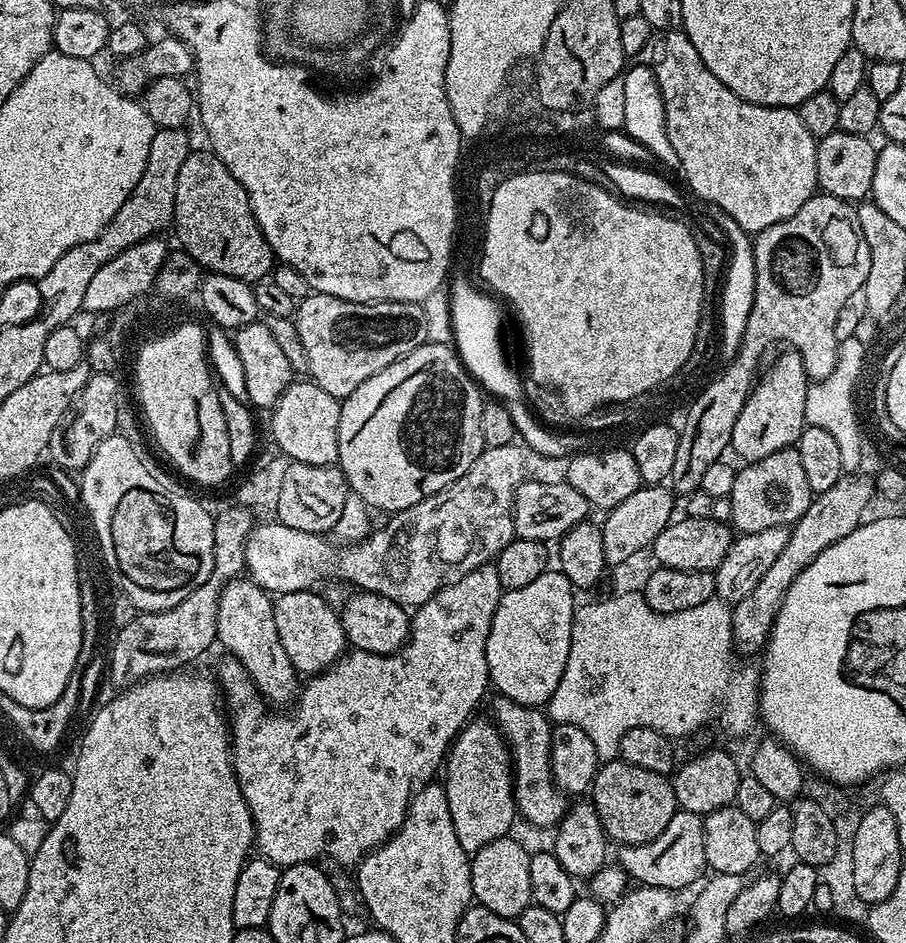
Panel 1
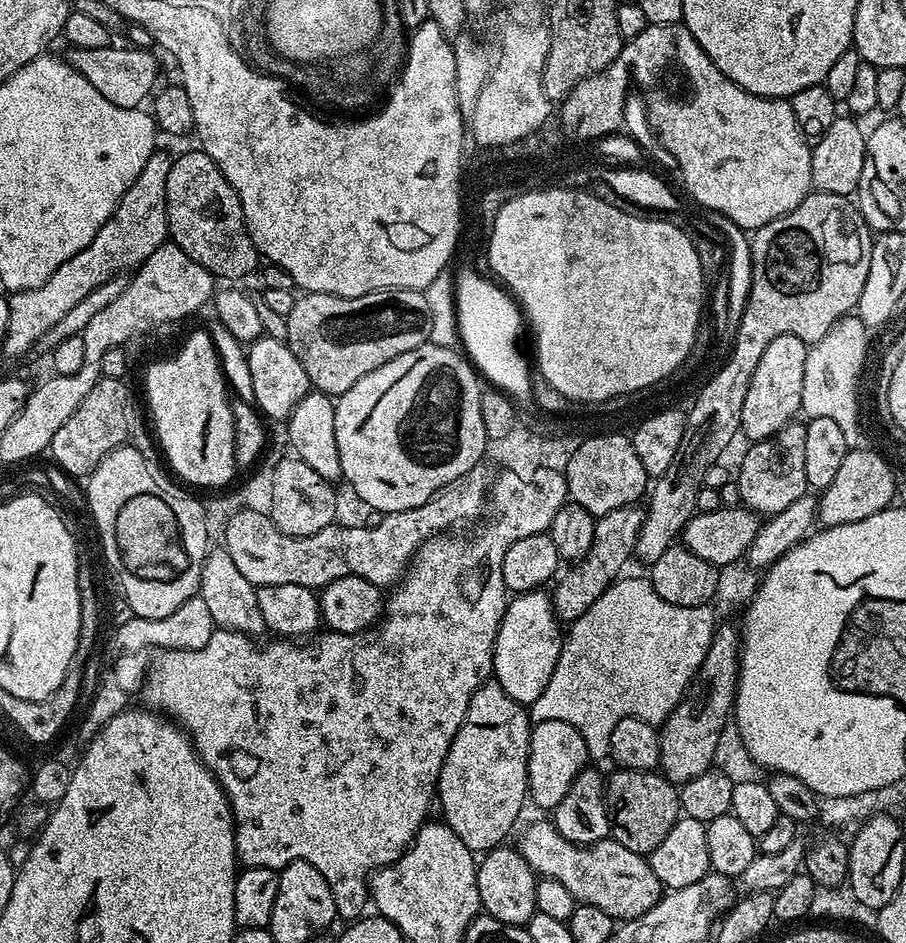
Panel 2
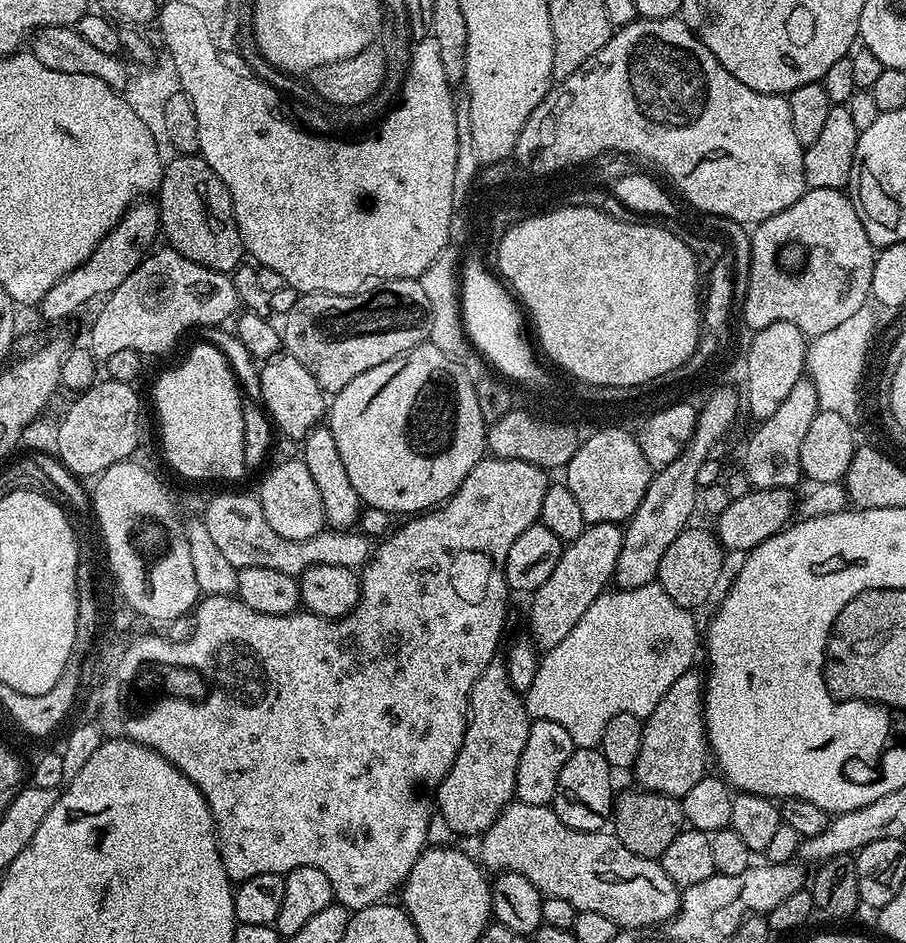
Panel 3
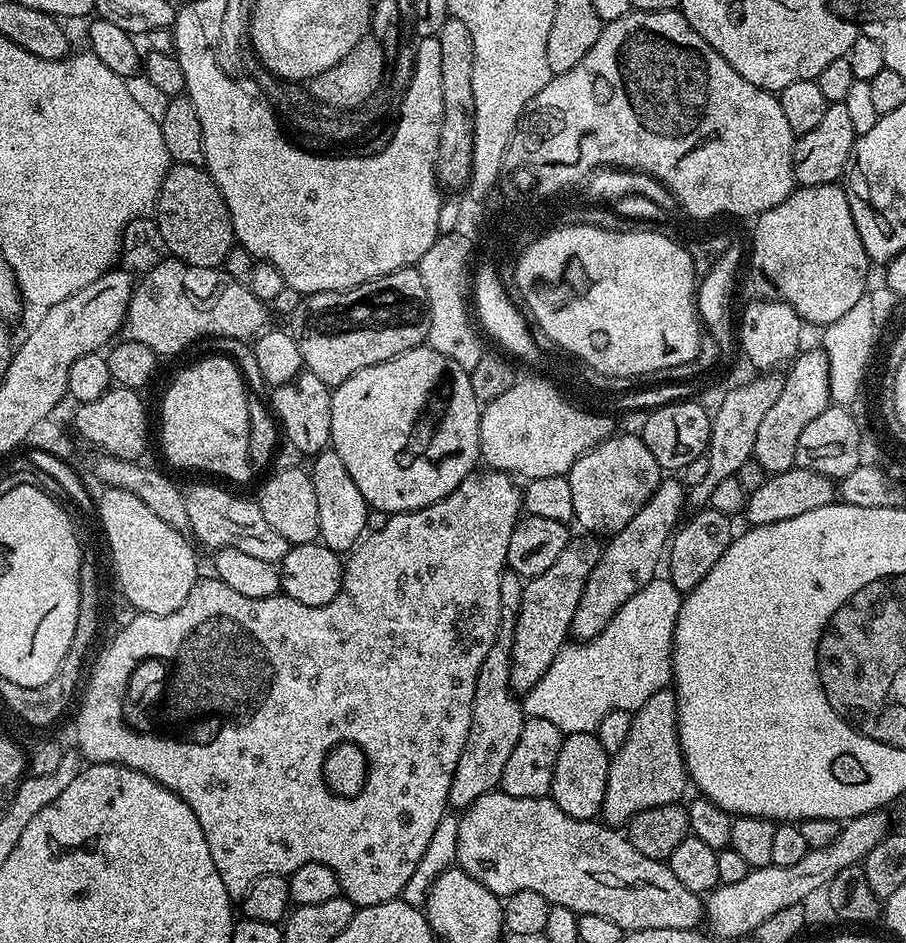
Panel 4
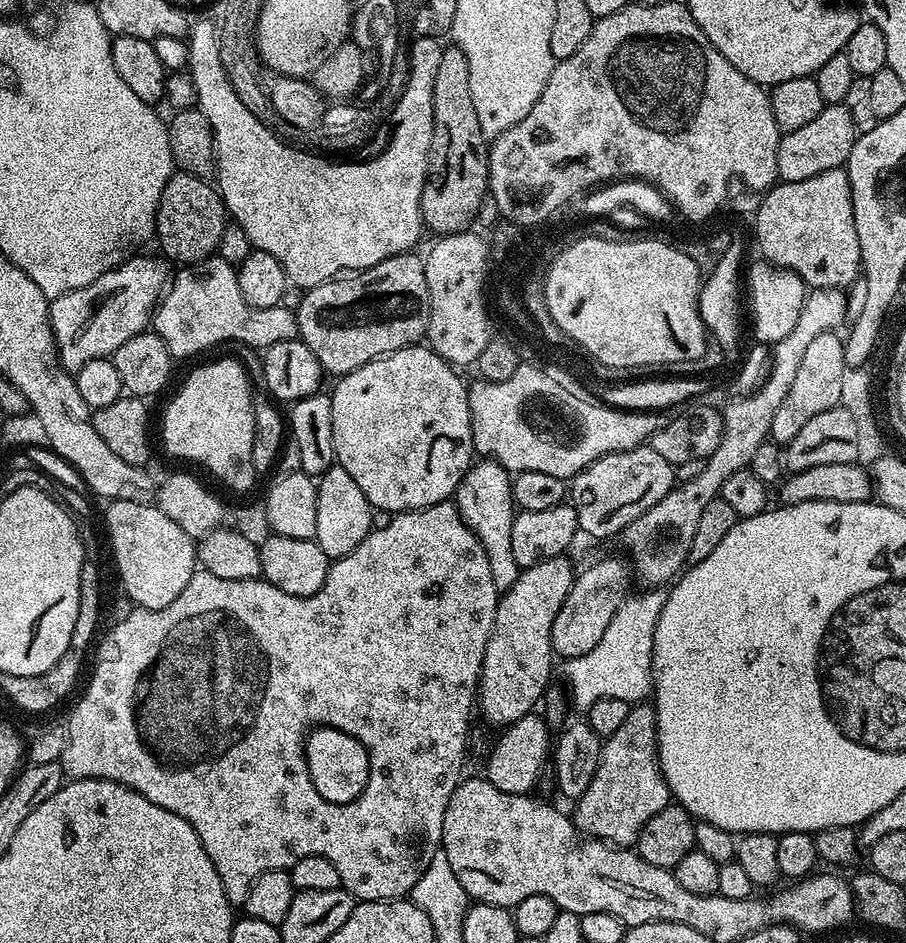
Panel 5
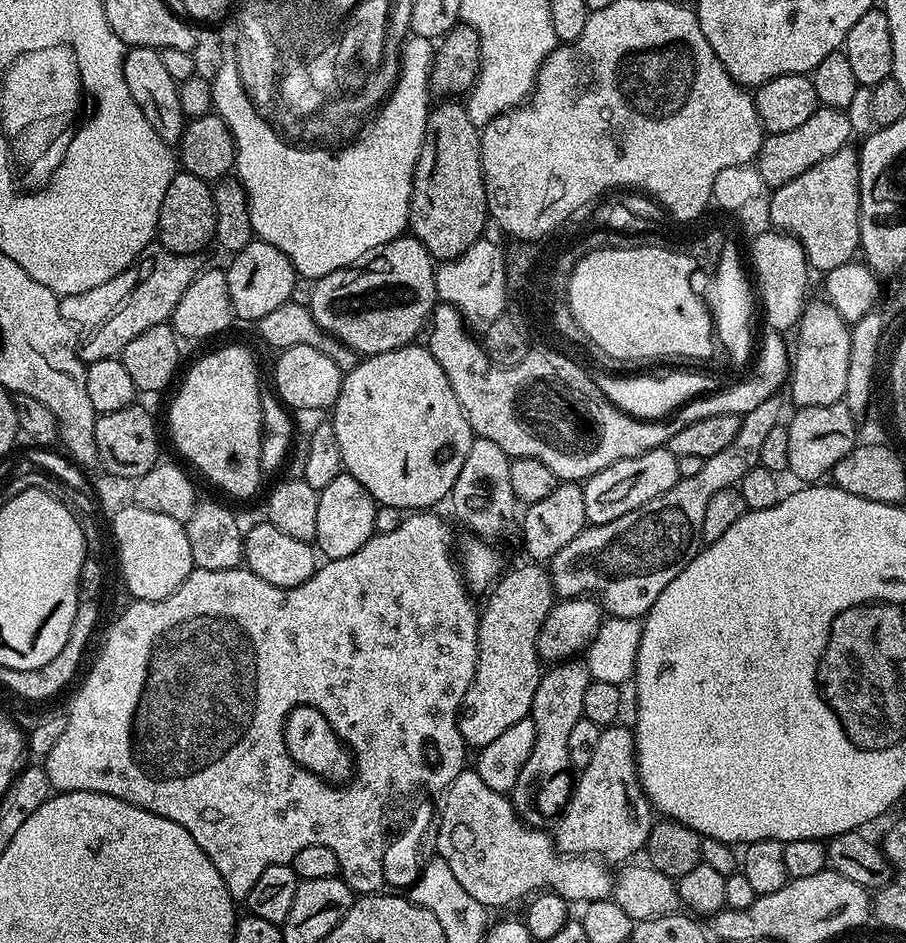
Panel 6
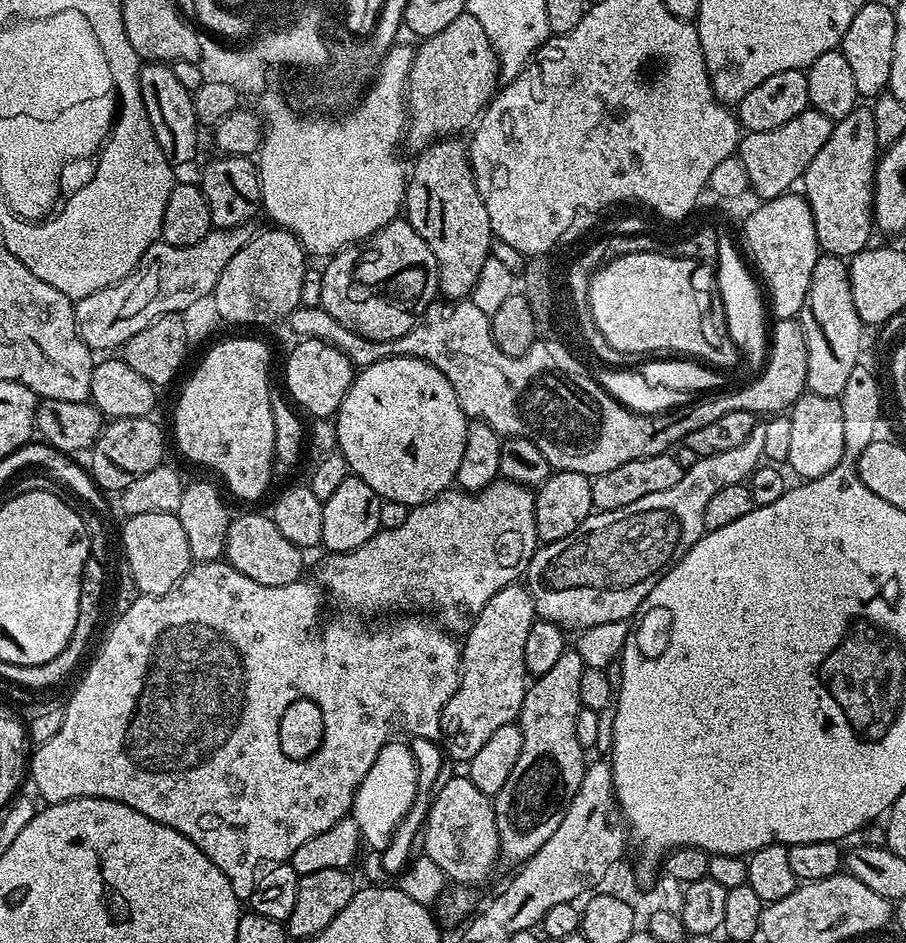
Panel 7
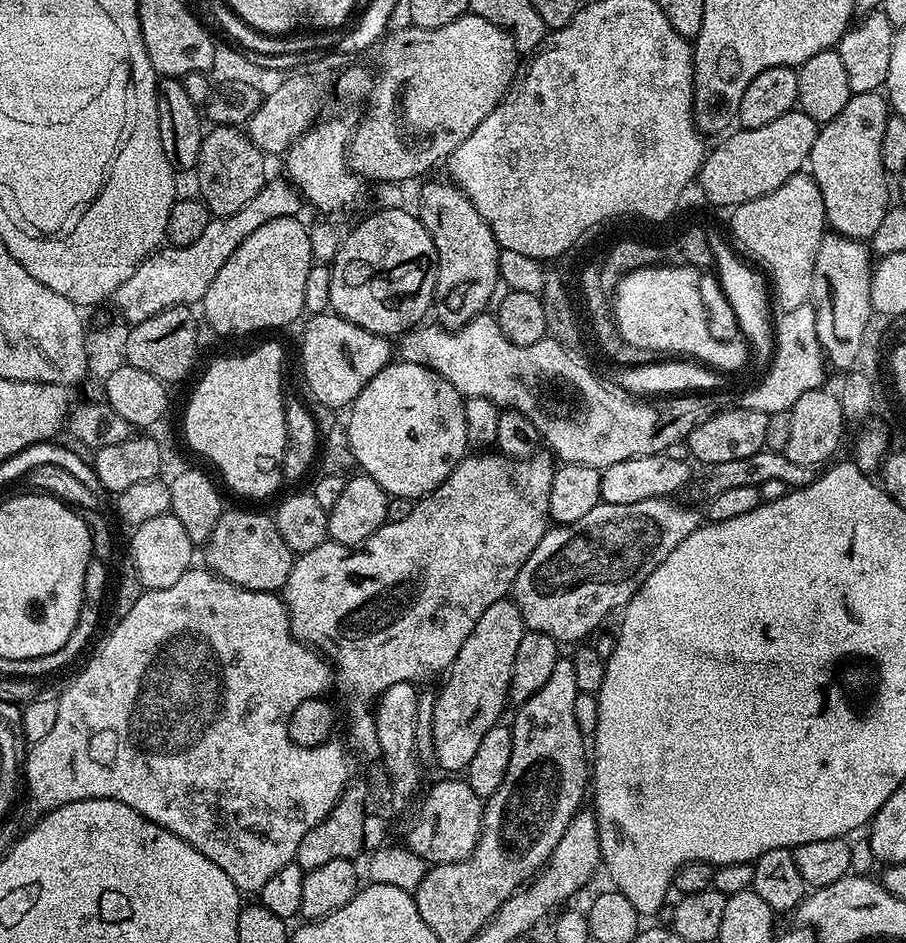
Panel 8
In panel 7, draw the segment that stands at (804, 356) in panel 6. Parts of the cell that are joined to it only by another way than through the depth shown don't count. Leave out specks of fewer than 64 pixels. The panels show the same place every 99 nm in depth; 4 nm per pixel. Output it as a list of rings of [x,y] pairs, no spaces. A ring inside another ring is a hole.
[[[820,255],[814,266],[814,274],[810,274],[810,290],[806,294],[804,306],[806,310],[800,313],[798,323],[804,332],[806,346],[807,391],[838,398],[842,390],[846,390],[850,373],[862,360],[859,348],[862,325],[858,310],[854,308],[848,265],[841,257]]]

